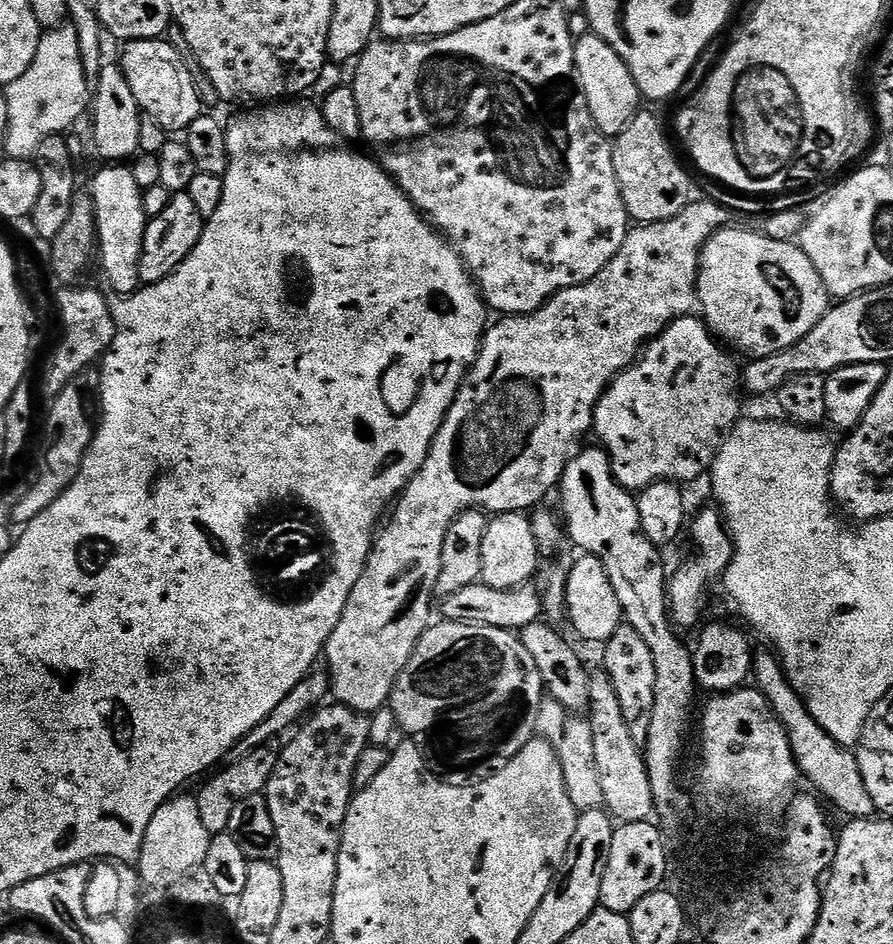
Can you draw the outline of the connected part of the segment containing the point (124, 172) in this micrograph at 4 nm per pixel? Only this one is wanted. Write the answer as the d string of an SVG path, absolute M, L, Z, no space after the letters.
M104 166L92 180L90 195L96 211L98 264L104 267L104 276L109 286L117 292L117 297L131 296L141 287L140 255L149 222L149 216L143 210L144 193L138 182L134 182L131 167Z

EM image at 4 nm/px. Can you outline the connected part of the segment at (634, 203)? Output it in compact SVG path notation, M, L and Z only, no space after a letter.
M647 110L637 112L635 118L622 129L620 135L612 140L612 157L618 190L622 194L622 202L628 211L629 221L637 225L666 222L683 212L687 204L693 203L692 180L688 177L687 170L680 165L679 158L672 153L672 148L668 145L668 136L654 113Z

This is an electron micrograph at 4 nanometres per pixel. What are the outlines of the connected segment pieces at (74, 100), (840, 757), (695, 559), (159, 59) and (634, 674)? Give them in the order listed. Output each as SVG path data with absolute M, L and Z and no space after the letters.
M71 26L47 29L38 42L34 62L26 66L26 74L7 84L2 94L8 107L8 136L2 142L2 148L8 151L5 152L7 159L31 161L36 155L38 146L42 146L46 138L67 133L67 128L74 127L79 122L80 115L83 112L85 115L89 111L90 81L82 66L76 31Z
M757 651L753 655L750 680L756 691L761 692L770 702L774 714L782 722L790 738L790 746L801 777L805 781L808 779L817 788L817 793L822 792L844 818L867 820L875 817L877 810L874 798L870 798L870 790L866 790L866 782L862 782L862 770L858 770L855 751L843 748L834 738L830 738L830 734L826 734L826 730L822 730L822 726L818 726L818 722L814 722L804 699L788 681L788 675L781 668L779 659L771 651L768 652Z
M711 507L702 509L693 520L691 517L690 532L692 528L692 544L696 547L696 556L690 557L673 576L671 573L668 580L670 615L681 629L692 627L695 629L701 623L700 611L704 608L704 588L710 587L715 580L717 583L732 561L734 549L732 537L728 534L728 526L719 507Z
M164 38L159 40L130 40L123 45L124 57L118 60L119 67L123 68L126 74L126 82L130 82L130 90L134 90L134 98L138 98L138 106L141 113L154 122L158 122L169 134L183 133L202 114L202 105L194 79L190 76L178 51Z
M622 626L603 645L603 671L607 672L614 686L614 694L618 694L618 703L622 706L622 718L626 718L626 726L630 730L630 738L644 745L650 734L650 718L654 710L654 658L646 647L646 642L638 634L638 630Z

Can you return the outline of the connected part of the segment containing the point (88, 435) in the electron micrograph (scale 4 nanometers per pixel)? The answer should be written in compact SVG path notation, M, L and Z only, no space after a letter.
M79 383L67 384L51 401L48 421L44 424L44 453L40 456L40 477L36 485L29 487L19 507L11 509L10 516L20 526L29 524L42 510L46 510L74 482L80 469L80 461L88 452L94 435L94 420L88 416L88 396L79 388Z

